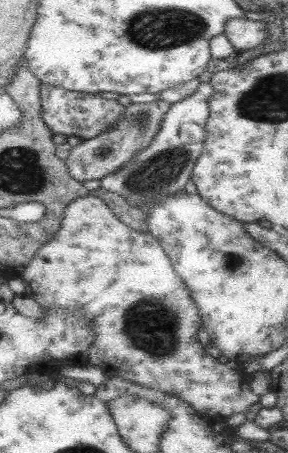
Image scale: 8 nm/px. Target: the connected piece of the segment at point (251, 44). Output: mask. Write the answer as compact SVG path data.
M245 17L233 18L223 24L222 33L229 39L234 50L249 50L265 42L267 27L261 21L253 21Z

